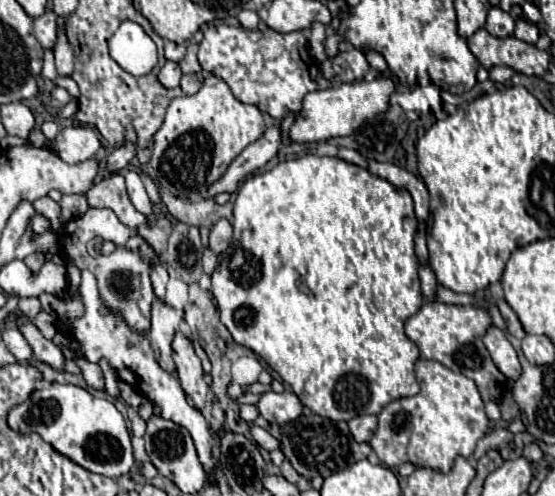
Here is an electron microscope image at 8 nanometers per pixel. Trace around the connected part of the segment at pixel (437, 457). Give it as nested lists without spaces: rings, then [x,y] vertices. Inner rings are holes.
[[[420,358],[416,362],[416,380],[420,384],[420,392],[413,397],[403,398],[403,401],[417,401],[419,413],[416,414],[416,408],[412,410],[410,404],[396,400],[394,408],[382,410],[378,416],[378,430],[370,442],[378,458],[388,466],[400,466],[404,462],[412,462],[416,466],[428,466],[436,468],[442,472],[448,472],[452,468],[456,456],[472,456],[476,450],[476,442],[486,434],[488,430],[488,416],[484,412],[484,402],[480,398],[480,392],[474,384],[474,380],[466,378],[460,372],[452,372],[450,368],[442,366],[440,362],[434,360],[424,360]],[[384,412],[406,412],[408,422],[402,422],[410,426],[410,432],[406,428],[406,434],[396,432],[394,424],[400,424],[396,420],[388,420]]]

